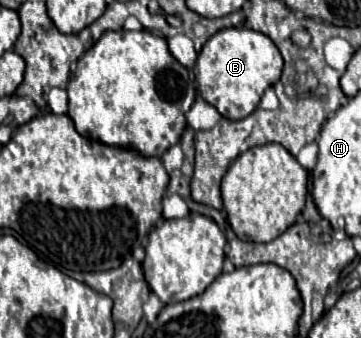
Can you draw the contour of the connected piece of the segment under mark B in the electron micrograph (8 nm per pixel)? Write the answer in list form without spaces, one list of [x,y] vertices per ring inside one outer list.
[[[223,29],[217,31],[201,49],[193,73],[197,90],[207,103],[213,103],[217,111],[227,119],[245,119],[251,115],[265,89],[275,85],[283,71],[283,57],[275,43],[253,29]]]

